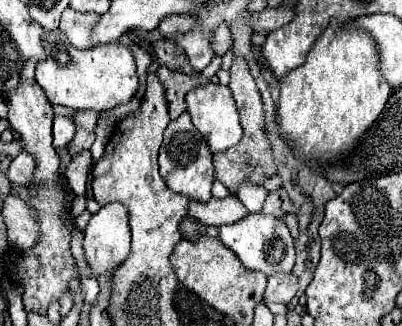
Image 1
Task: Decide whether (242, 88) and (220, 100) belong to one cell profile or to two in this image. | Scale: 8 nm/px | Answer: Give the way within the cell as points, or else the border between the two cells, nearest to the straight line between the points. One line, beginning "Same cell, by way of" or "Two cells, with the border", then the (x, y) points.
Two cells, with the border (212, 154), (236, 146), (242, 138), (240, 116), (231, 89), (228, 86)

